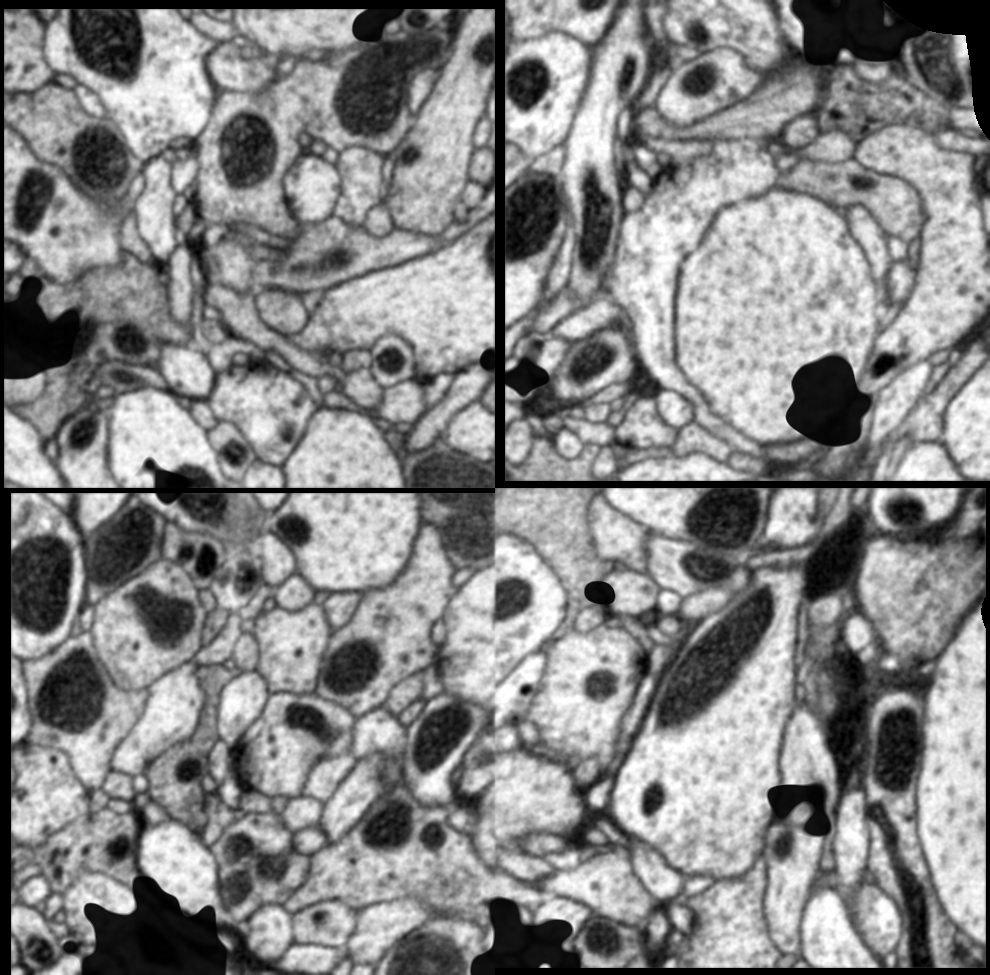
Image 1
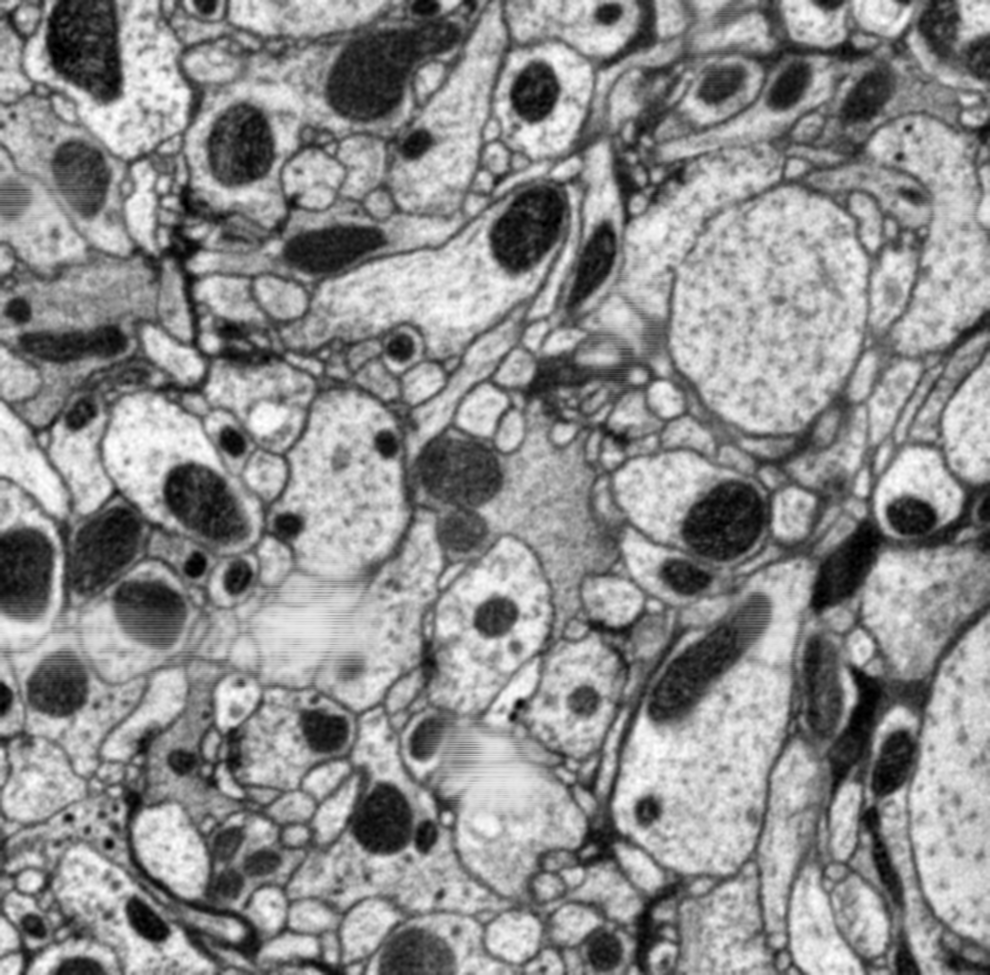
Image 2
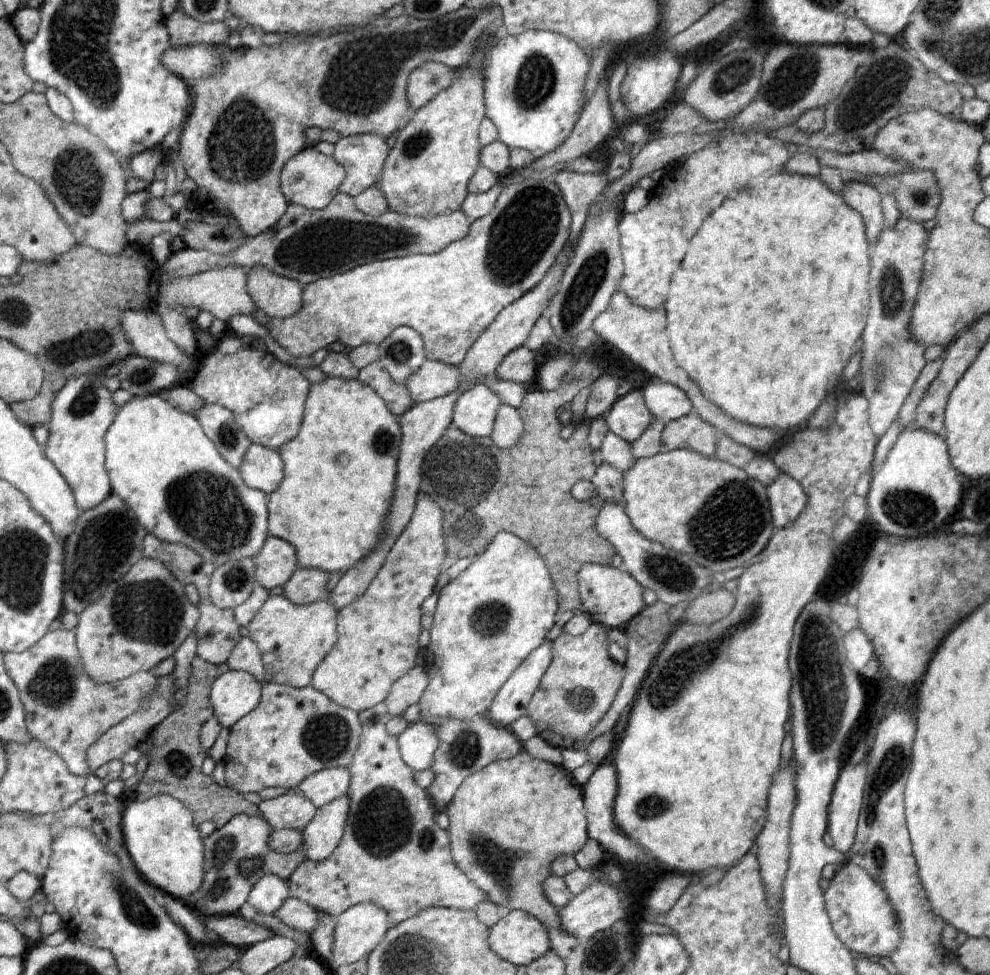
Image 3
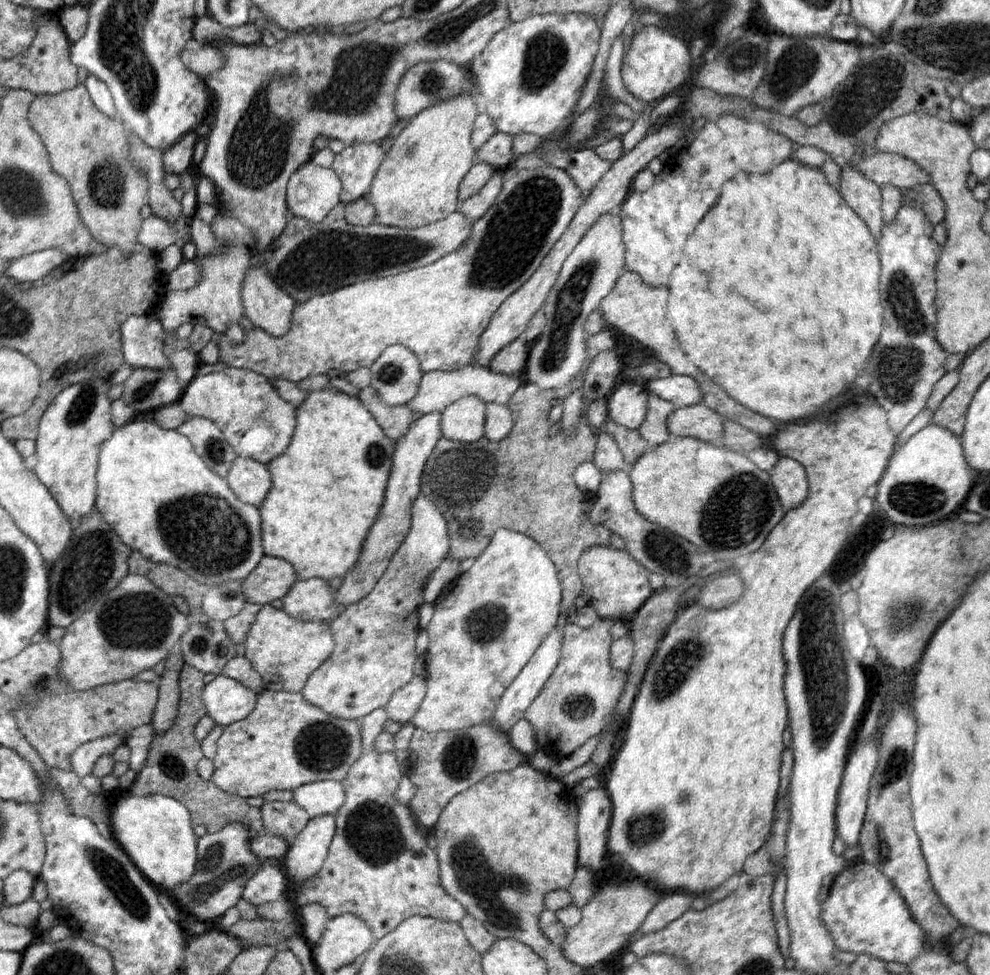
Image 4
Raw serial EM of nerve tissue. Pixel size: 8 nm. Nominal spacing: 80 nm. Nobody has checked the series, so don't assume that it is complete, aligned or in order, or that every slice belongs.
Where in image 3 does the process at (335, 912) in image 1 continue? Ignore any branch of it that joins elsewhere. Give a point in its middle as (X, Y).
(296, 914)

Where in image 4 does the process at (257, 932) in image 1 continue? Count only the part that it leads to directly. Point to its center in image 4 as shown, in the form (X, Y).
(271, 884)

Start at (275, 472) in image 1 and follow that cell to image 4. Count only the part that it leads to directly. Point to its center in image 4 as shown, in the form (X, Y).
(251, 480)

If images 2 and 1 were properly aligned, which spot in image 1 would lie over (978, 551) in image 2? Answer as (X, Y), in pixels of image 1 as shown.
(967, 537)

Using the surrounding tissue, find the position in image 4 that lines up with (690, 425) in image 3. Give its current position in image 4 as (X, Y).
(695, 413)

